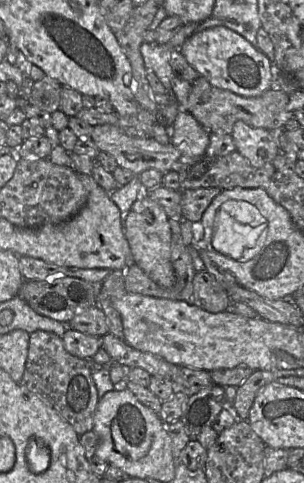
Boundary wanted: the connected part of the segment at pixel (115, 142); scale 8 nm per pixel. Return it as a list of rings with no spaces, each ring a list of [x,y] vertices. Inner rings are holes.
[[[113,125],[94,126],[90,139],[95,143],[100,152],[112,155],[118,166],[128,169],[139,175],[143,171],[155,169],[163,173],[169,171],[180,171],[180,160],[182,153],[171,143],[161,144],[154,138],[136,138],[127,135],[120,128]]]

